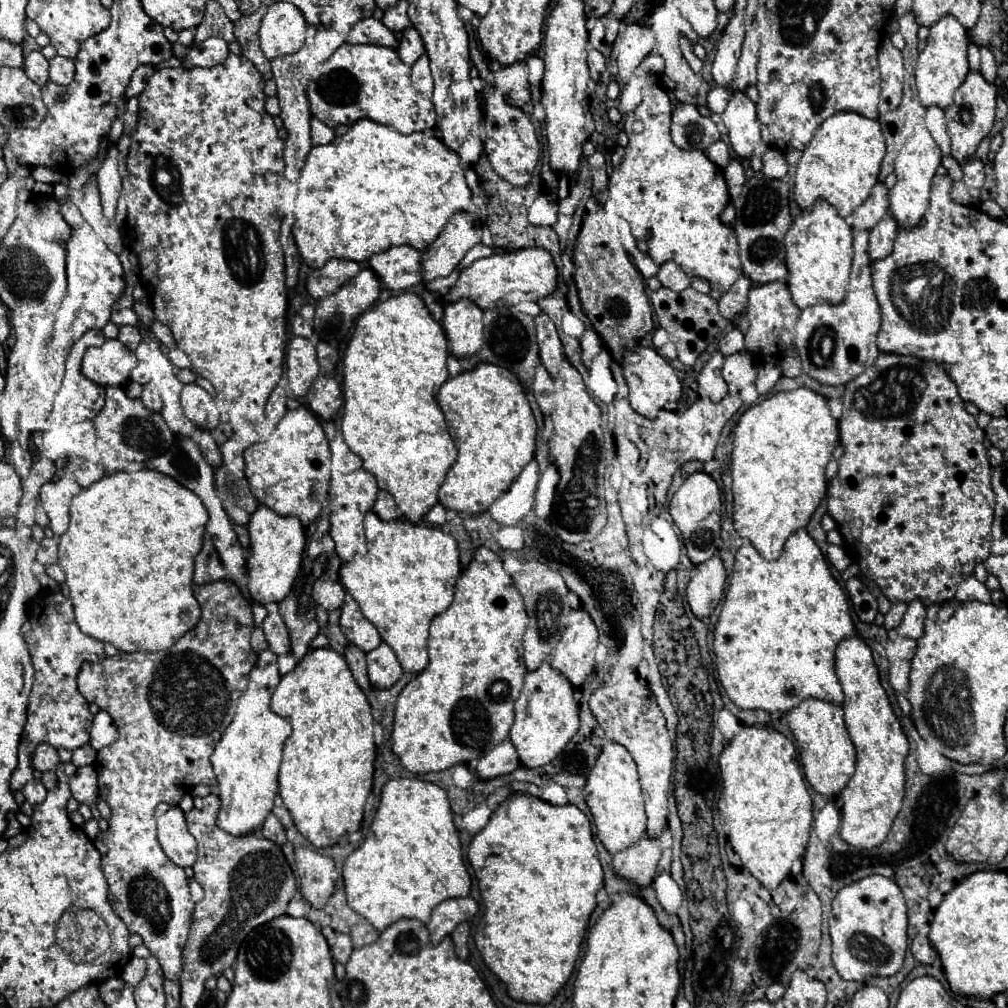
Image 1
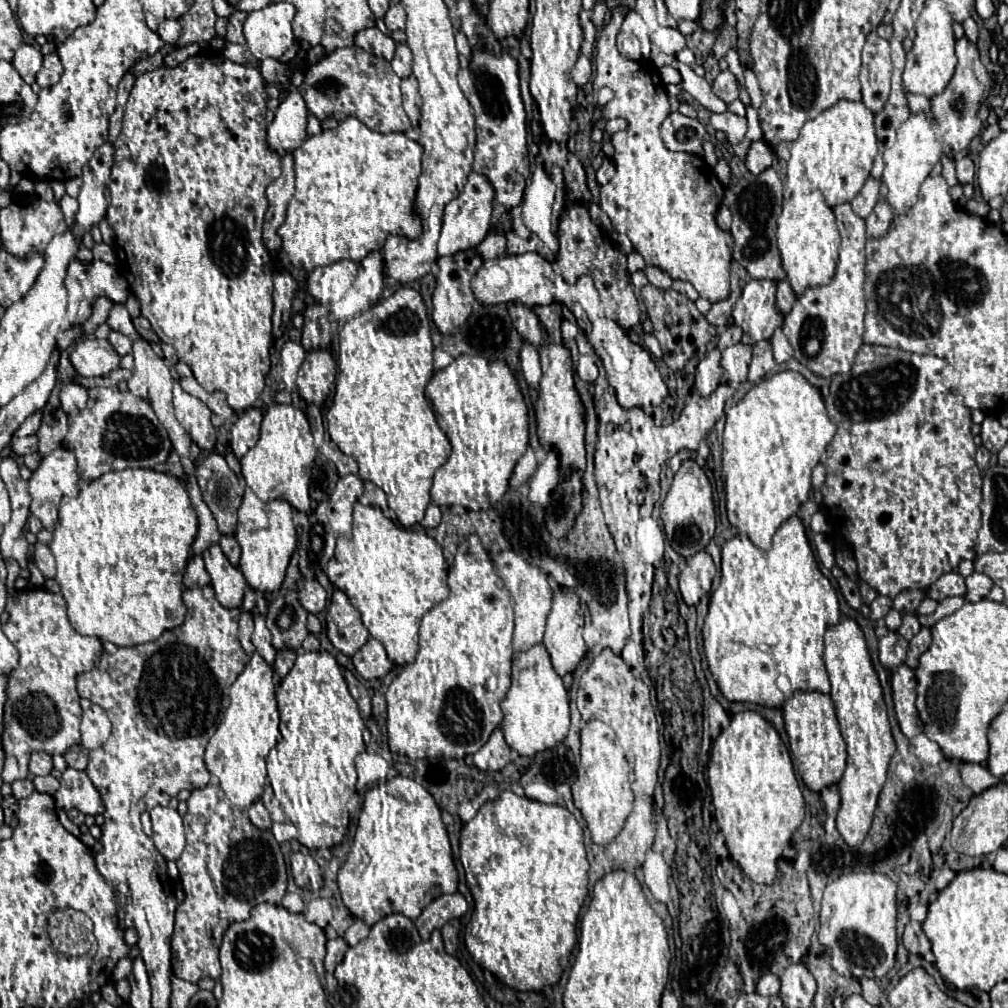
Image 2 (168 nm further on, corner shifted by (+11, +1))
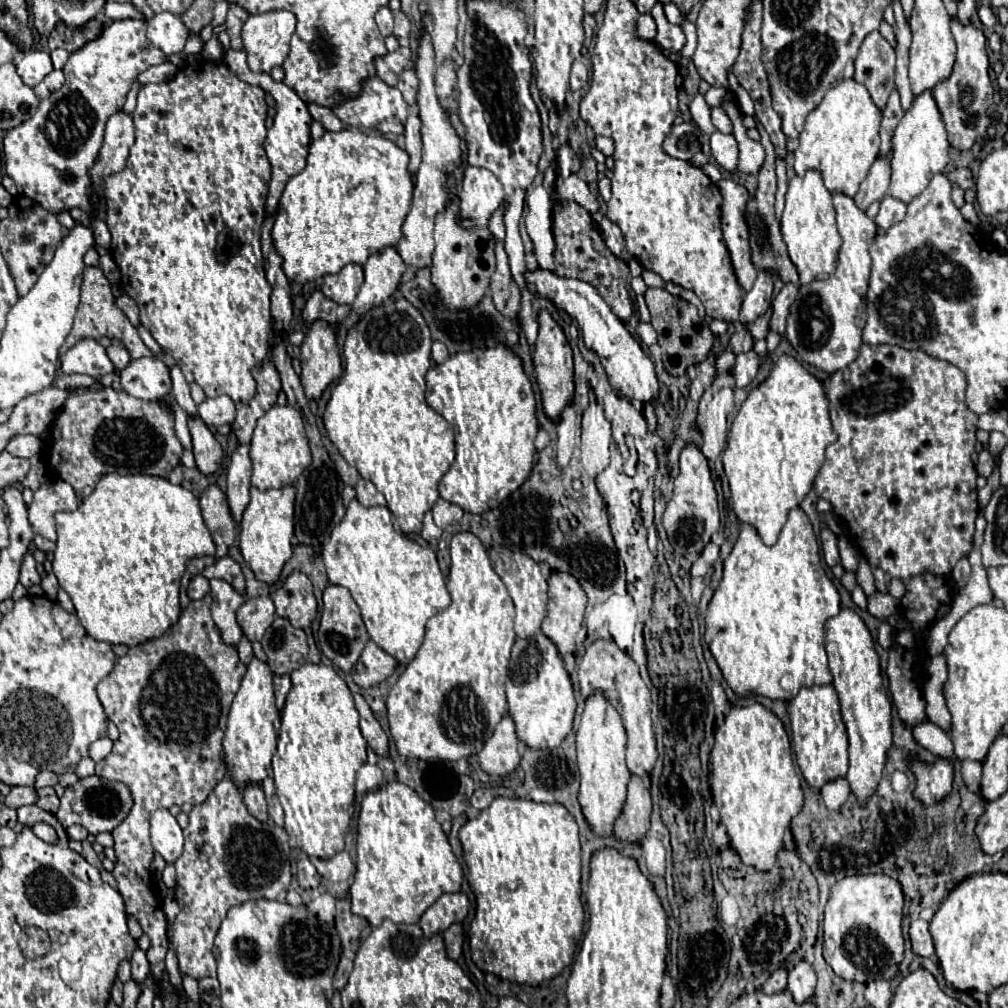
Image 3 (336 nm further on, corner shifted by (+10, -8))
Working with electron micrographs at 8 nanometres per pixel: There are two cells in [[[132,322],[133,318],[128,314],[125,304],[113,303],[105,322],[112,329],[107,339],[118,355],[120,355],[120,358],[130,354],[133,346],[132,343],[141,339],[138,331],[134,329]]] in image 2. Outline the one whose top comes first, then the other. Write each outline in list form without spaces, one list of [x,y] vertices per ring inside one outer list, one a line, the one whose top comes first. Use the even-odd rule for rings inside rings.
[[[113,303],[105,323],[108,323],[112,330],[123,333],[128,336],[132,342],[135,342],[141,339],[141,336],[138,334],[138,331],[134,329],[132,322],[133,318],[128,314],[125,304]]]
[[[112,330],[109,335],[107,339],[112,344],[112,347],[114,347],[114,350],[117,351],[118,355],[120,355],[120,358],[131,353],[133,342],[128,336],[114,330]]]

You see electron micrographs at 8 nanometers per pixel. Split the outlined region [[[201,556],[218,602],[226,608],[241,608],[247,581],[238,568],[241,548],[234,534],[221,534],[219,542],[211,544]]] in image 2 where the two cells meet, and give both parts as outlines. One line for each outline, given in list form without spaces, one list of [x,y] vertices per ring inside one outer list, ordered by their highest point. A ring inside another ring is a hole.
[[[221,534],[221,537],[219,539],[219,545],[220,547],[222,547],[222,551],[224,551],[224,555],[228,557],[230,563],[234,564],[235,566],[238,566],[239,559],[241,556],[241,548],[238,544],[238,541],[234,537],[234,534]]]
[[[219,542],[211,544],[201,556],[218,602],[226,608],[241,608],[247,581],[238,566],[230,563]]]

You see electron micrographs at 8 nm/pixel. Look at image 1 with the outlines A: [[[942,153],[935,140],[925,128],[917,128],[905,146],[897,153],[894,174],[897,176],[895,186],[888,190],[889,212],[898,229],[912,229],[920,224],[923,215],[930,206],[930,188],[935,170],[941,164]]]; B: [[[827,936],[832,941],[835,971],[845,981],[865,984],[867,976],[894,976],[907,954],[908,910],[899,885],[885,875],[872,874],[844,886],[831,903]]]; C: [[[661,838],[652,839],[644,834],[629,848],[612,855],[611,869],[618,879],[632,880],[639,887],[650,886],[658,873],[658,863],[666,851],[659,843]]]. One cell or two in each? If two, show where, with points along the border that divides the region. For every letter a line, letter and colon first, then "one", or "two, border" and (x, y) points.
A: one
B: one
C: one

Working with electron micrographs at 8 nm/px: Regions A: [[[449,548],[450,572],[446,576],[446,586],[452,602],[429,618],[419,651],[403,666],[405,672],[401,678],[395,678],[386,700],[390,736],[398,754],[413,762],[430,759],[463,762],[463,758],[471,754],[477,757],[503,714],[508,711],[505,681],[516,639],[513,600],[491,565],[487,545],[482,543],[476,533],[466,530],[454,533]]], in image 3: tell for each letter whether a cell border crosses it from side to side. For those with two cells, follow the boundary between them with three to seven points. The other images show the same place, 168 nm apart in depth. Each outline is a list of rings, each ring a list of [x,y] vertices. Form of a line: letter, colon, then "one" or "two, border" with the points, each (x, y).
A: one

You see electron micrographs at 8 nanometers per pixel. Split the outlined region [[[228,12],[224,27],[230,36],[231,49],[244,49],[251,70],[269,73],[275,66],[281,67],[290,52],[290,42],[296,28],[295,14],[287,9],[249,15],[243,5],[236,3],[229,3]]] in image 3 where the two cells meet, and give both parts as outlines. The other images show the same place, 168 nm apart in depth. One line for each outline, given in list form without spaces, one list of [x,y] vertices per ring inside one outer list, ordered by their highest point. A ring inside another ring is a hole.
[[[229,3],[229,13],[227,14],[226,22],[224,23],[225,30],[230,36],[230,43],[232,50],[243,49],[241,30],[243,24],[247,21],[248,16],[250,16],[243,8],[243,5],[236,3]]]
[[[270,10],[270,12],[264,12],[263,14],[250,14],[247,21],[243,24],[241,30],[241,39],[243,49],[247,53],[248,66],[250,66],[253,72],[266,72],[269,73],[272,68],[281,67],[283,61],[287,58],[290,52],[290,42],[292,42],[292,36],[296,28],[295,14],[287,10]]]

